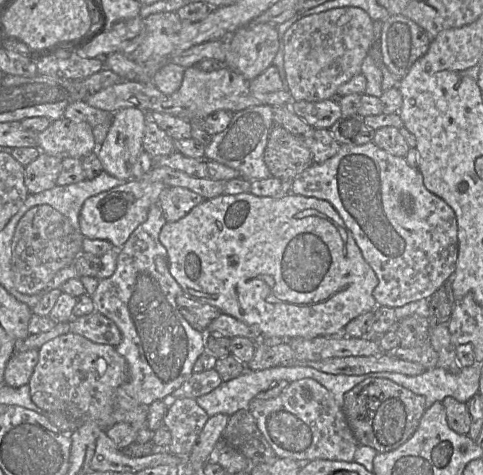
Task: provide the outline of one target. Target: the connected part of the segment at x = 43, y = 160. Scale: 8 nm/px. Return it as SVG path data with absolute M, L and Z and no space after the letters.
M46 153L25 166L24 183L29 194L37 194L57 185L62 159Z

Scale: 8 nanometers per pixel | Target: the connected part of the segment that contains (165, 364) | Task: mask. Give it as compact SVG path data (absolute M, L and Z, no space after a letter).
M159 204L151 205L145 222L132 232L120 249L115 272L109 278L99 280L92 295L95 310L114 321L122 334L122 340L115 348L125 358L129 375L115 393L115 406L121 409L149 406L156 400L170 400L172 393L194 373L193 365L205 350L206 331L194 329L176 304L177 296L183 293L182 288L169 272L167 250L159 240L159 233L166 222Z

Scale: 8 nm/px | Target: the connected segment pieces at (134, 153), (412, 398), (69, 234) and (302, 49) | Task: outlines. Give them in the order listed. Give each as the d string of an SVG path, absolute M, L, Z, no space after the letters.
M123 108L113 113L109 131L97 148L103 170L122 181L132 179L132 168L143 150L148 114L139 108Z
M369 378L344 394L342 412L359 445L368 446L378 453L391 452L404 444L417 430L426 410L425 397L384 378Z
M38 205L28 210L19 220L12 240L11 271L17 291L27 295L41 293L60 270L73 264L83 252L83 241L84 236L81 232L76 231L69 219L50 205Z
M340 7L312 14L295 22L284 34L284 70L292 101L319 102L333 99L340 85L361 74L361 67L374 45L373 20L361 8Z

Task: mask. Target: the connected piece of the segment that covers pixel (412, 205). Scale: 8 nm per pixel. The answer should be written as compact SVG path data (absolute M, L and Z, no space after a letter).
M373 141L363 145L341 145L338 153L324 163L313 163L309 168L297 175L292 182L292 194L314 197L328 201L343 220L345 227L359 247L364 260L369 264L378 278L378 285L372 295L379 306L401 307L420 299L429 299L438 288L454 273L458 256L457 219L453 209L440 197L428 191L423 183L423 176L416 168L410 167L405 157L391 155L379 148Z

